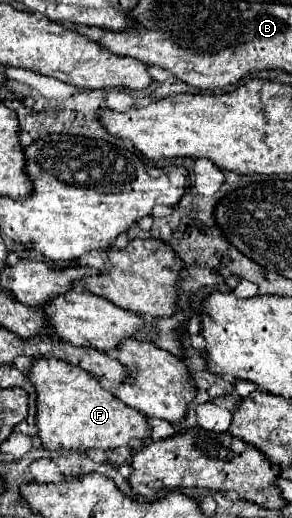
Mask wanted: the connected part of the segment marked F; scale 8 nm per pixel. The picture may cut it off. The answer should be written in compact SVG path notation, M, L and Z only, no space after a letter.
M37 358L27 370L27 378L37 392L37 420L39 438L47 450L71 450L71 448L117 448L127 446L131 438L149 438L151 428L145 422L145 414L125 406L121 400L103 390L97 378L91 378L79 366L63 362L59 358Z

